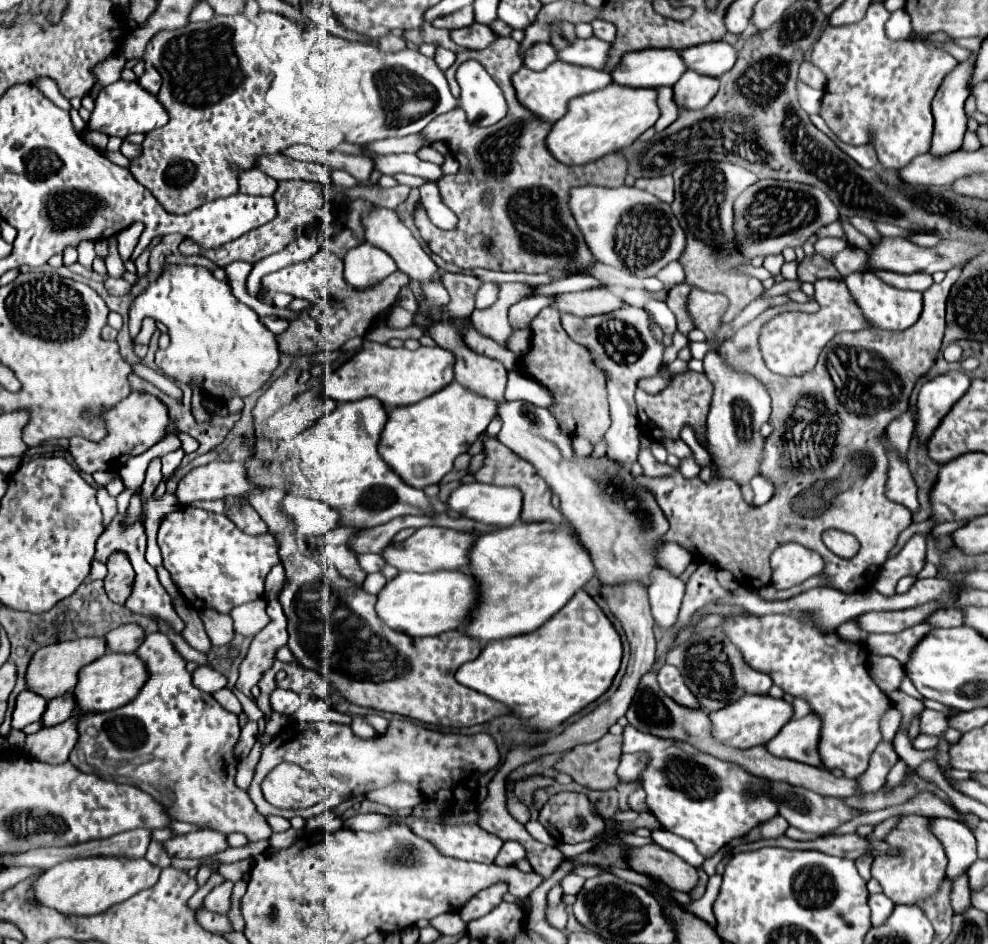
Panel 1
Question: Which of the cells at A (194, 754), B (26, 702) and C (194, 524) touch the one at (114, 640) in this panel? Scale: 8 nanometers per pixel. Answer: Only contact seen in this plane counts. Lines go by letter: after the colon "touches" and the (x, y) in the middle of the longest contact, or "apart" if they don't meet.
A: touches (140, 644)
B: apart
C: apart

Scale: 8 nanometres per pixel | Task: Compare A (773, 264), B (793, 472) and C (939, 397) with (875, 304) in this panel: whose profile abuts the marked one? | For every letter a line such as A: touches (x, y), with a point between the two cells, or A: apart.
A: apart
B: touches (907, 327)
C: apart

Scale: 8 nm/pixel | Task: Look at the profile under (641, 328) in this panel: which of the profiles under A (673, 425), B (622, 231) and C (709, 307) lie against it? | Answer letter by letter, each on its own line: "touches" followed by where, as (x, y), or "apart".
A: touches (637, 411)
B: apart
C: apart

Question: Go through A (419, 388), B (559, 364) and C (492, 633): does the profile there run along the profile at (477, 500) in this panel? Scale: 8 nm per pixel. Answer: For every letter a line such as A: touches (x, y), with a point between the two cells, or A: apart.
A: apart
B: apart
C: touches (509, 525)

